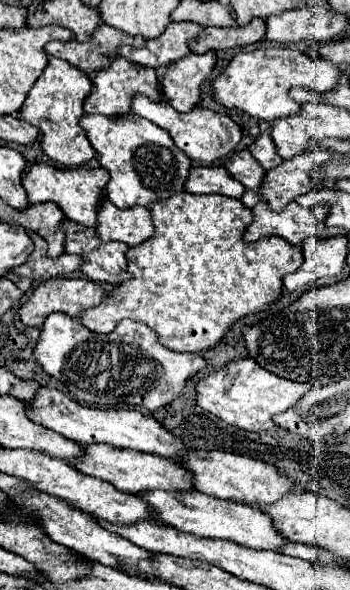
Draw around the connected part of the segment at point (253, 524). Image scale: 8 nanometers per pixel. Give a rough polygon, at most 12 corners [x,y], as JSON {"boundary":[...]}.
{"boundary":[[149,491],[179,531],[277,551],[285,539],[259,507],[191,491]]}

